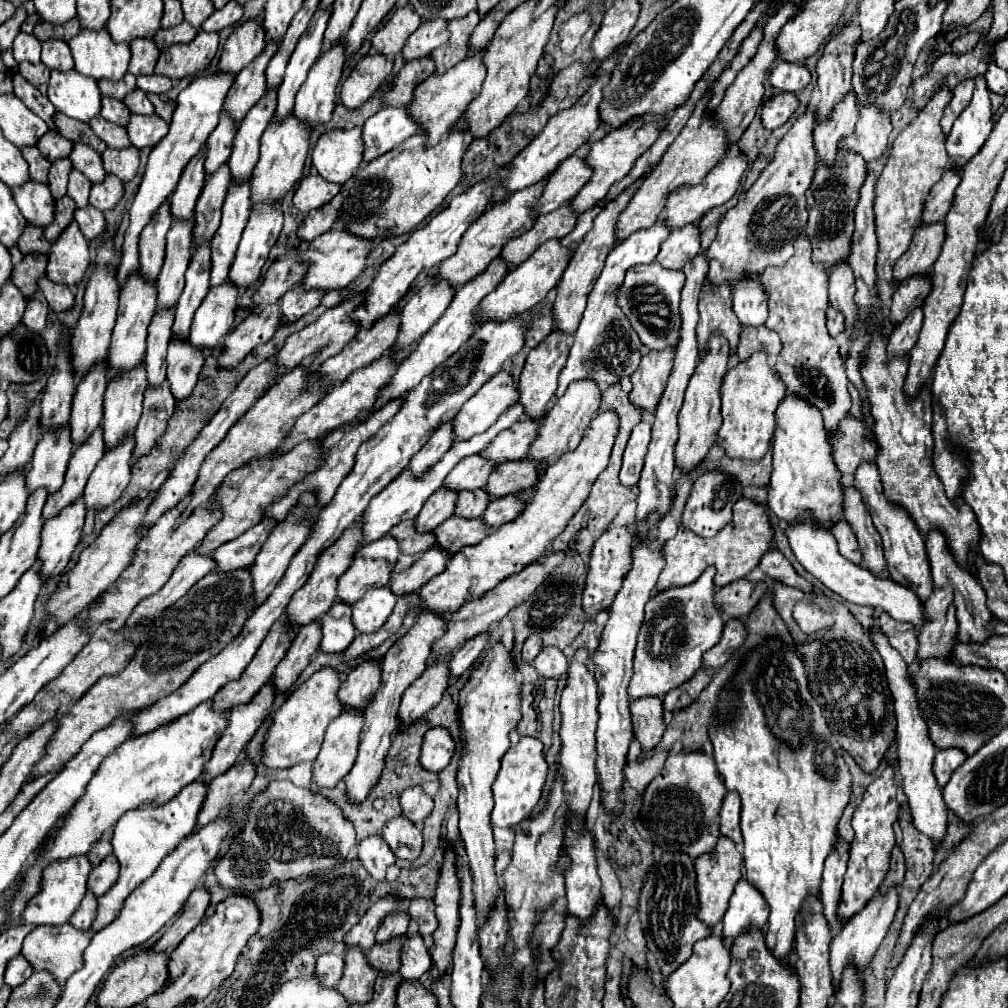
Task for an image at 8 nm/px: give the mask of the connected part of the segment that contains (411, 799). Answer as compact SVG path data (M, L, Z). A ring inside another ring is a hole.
M409 787L401 793L401 807L409 821L421 825L421 821L433 811L433 799L429 799L421 787Z

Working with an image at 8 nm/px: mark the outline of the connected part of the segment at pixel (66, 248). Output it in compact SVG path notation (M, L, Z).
M75 221L73 225L69 225L69 229L65 229L65 233L61 233L61 237L55 243L51 243L47 257L47 277L51 281L73 287L85 277L91 265L89 243L85 241Z

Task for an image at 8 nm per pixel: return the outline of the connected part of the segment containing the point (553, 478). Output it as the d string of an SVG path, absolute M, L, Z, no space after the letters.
M609 409L607 413L597 413L597 417L585 429L585 435L577 449L563 453L553 465L545 469L543 477L537 483L535 497L527 503L521 517L501 525L499 531L489 533L481 543L459 549L449 561L447 569L433 577L419 591L423 597L423 609L427 607L437 613L457 611L461 605L465 605L465 601L481 597L481 593L493 589L493 585L497 585L505 577L519 573L525 565L543 555L545 549L551 551L553 539L565 529L573 513L577 513L577 509L587 499L591 485L595 483L599 473L607 467L617 437L617 427L619 419L613 409Z

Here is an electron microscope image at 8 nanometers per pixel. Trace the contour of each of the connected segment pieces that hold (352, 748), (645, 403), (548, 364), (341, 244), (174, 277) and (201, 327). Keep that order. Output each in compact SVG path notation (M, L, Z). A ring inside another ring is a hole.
M345 709L327 727L323 747L315 759L311 791L317 791L319 787L335 787L353 769L363 721L363 709Z
M665 347L661 351L649 351L641 357L637 371L631 375L633 389L629 393L629 399L635 405L643 409L657 407L657 401L661 399L661 393L673 369L673 355L675 355L675 349Z
M553 331L549 333L549 337L545 337L545 341L541 341L541 345L537 345L523 367L523 373L519 377L519 385L521 385L521 397L519 401L525 405L525 411L529 413L529 417L539 417L545 413L547 403L551 401L555 389L557 389L557 377L569 357L569 349L573 343L573 335L571 333L563 333L563 331Z
M341 227L331 229L329 233L323 233L321 237L315 237L313 241L309 241L303 249L301 259L311 261L309 271L303 279L305 289L341 289L347 287L367 265L369 253L373 249L373 239L365 239L365 237L357 237Z
M173 225L167 233L167 255L163 269L157 277L157 311L175 309L183 285L185 271L193 255L193 243L189 241L189 225Z
M229 281L217 289L211 289L195 313L189 343L197 351L211 351L229 333L235 315L237 289Z

